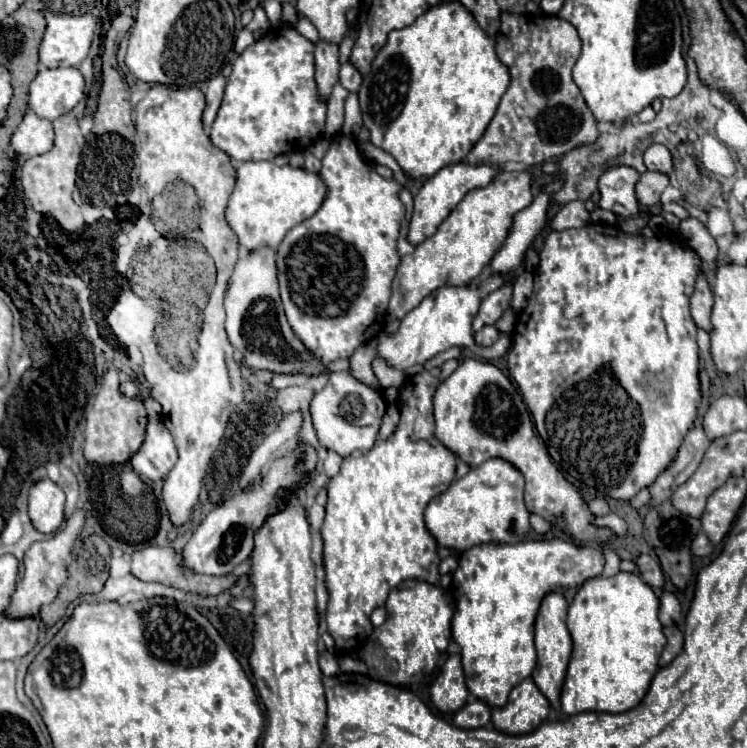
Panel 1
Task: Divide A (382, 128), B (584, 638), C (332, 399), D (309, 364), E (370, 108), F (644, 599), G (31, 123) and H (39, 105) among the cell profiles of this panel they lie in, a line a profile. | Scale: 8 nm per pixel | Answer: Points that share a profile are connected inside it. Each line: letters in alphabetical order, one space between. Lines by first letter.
A E
B F
C
D
G
H

